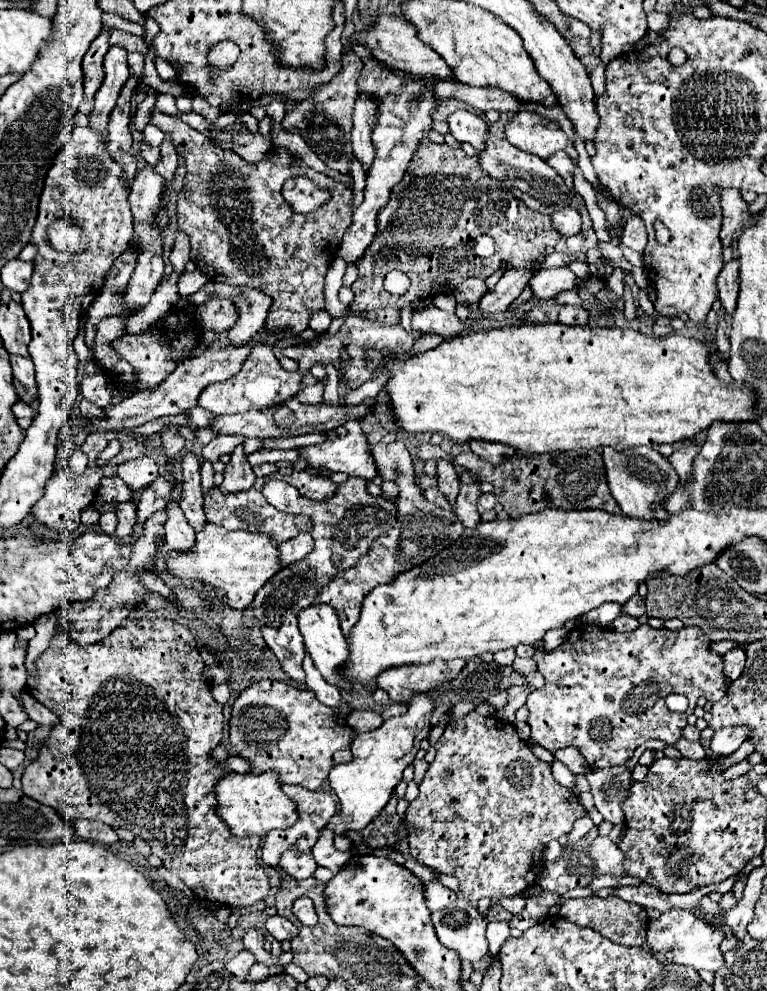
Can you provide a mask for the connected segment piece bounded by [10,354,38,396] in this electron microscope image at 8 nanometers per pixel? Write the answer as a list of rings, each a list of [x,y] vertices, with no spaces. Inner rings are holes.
[[[10,356],[10,364],[12,364],[12,370],[14,370],[14,378],[20,380],[34,396],[38,396],[36,392],[36,380],[34,380],[34,364],[30,358],[24,358],[24,356]]]

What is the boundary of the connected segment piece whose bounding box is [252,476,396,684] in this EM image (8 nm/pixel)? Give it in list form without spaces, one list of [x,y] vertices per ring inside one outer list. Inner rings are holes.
[[[352,476],[338,486],[332,500],[322,502],[300,496],[294,486],[280,480],[268,480],[264,484],[264,498],[274,508],[287,514],[310,514],[314,522],[314,550],[304,560],[288,564],[284,572],[276,576],[276,580],[268,580],[268,584],[260,588],[252,602],[266,644],[276,654],[282,670],[294,684],[304,684],[306,680],[306,674],[302,670],[302,658],[306,650],[298,630],[298,612],[312,606],[312,596],[316,596],[316,588],[320,588],[320,584],[328,584],[328,580],[332,580],[336,572],[342,572],[344,568],[356,564],[356,560],[364,552],[368,552],[372,540],[376,540],[376,536],[382,536],[384,532],[388,532],[388,528],[392,528],[392,524],[396,524],[396,504],[370,496],[366,492],[366,484],[368,480]]]

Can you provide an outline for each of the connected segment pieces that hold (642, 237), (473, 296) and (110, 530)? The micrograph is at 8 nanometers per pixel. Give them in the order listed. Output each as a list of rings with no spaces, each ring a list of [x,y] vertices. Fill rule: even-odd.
[[[632,216],[626,224],[626,230],[624,230],[624,236],[622,236],[622,244],[636,250],[636,252],[644,252],[646,248],[646,226],[642,222],[642,218],[638,216]]]
[[[468,278],[456,288],[456,300],[458,302],[478,302],[488,292],[484,280],[480,278]]]
[[[104,512],[104,514],[100,514],[100,520],[98,520],[100,530],[102,530],[104,534],[108,534],[108,536],[114,536],[116,522],[118,522],[118,518],[116,518],[114,512]]]

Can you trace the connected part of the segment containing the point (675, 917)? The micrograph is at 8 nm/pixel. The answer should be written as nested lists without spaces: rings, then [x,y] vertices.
[[[670,908],[660,914],[658,920],[650,922],[646,928],[646,942],[650,948],[658,950],[666,956],[668,962],[692,966],[694,970],[710,970],[716,972],[724,966],[724,956],[720,952],[720,942],[724,940],[724,932],[716,926],[710,926],[708,922],[692,916],[688,910]]]

